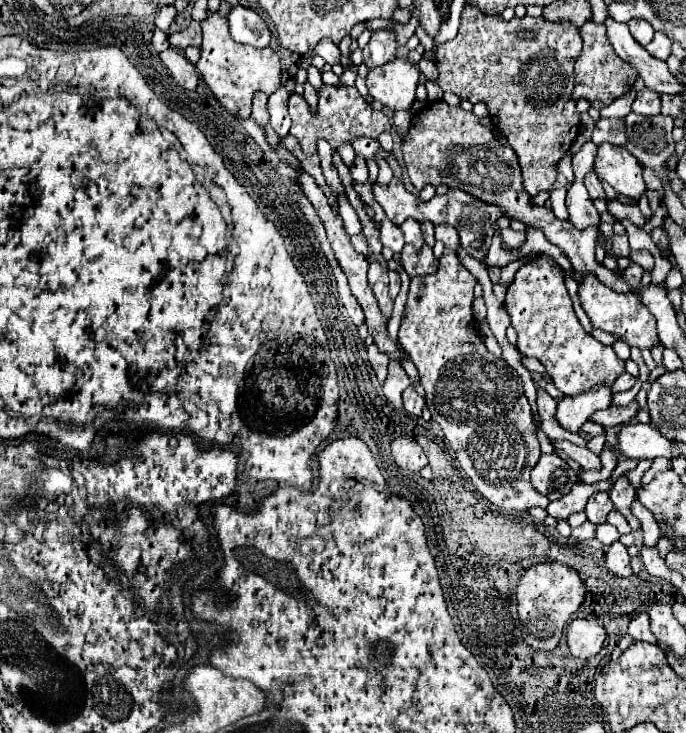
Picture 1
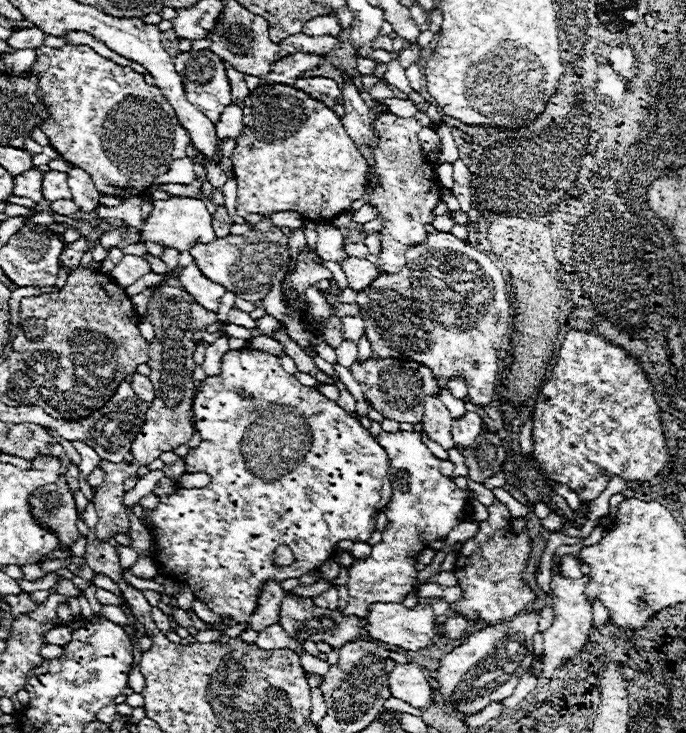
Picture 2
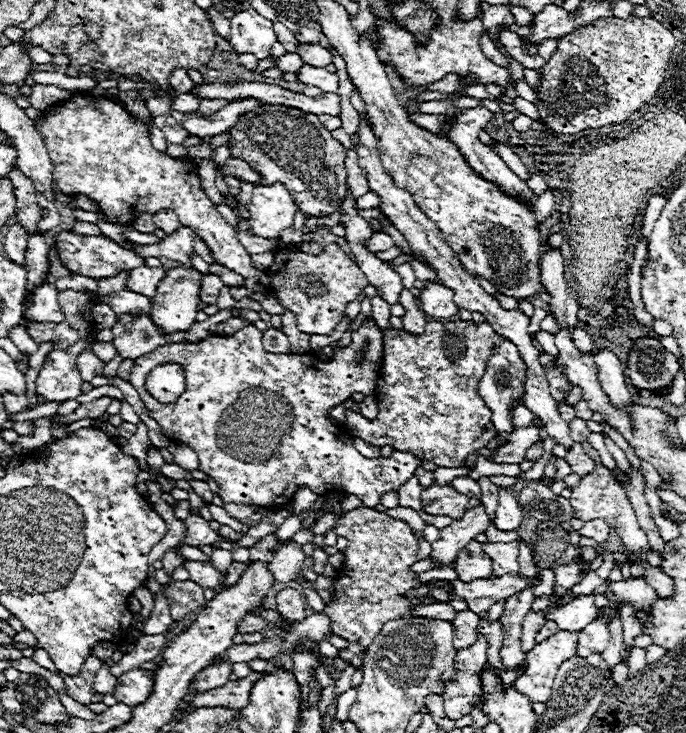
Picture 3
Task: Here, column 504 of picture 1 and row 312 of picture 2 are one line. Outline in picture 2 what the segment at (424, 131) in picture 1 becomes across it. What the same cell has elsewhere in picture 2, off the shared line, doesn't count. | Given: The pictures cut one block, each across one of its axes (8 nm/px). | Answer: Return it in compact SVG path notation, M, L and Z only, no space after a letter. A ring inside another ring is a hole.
M162 286L148 304L148 318L156 332L156 340L150 344L148 362L148 366L152 368L150 382L154 384L156 398L150 404L150 412L146 412L146 426L142 426L142 432L138 432L130 448L132 456L142 466L148 466L156 458L160 458L162 452L176 450L180 444L186 444L192 438L194 426L190 422L190 400L194 396L194 390L198 388L198 382L192 380L192 370L196 368L192 360L192 334L194 330L204 330L208 324L216 324L218 314L202 308L188 292L174 286Z

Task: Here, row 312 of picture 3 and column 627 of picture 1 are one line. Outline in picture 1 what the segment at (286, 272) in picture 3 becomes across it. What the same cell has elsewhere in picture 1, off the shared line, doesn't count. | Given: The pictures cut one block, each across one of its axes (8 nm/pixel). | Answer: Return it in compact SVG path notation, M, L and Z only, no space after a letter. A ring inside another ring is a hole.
M590 274L582 278L582 284L578 288L582 308L586 310L588 318L592 320L592 326L620 336L628 346L638 346L640 350L652 348L658 344L658 334L656 334L656 318L650 314L650 310L638 300L636 294L616 294L614 290L608 290L602 282L596 282Z

